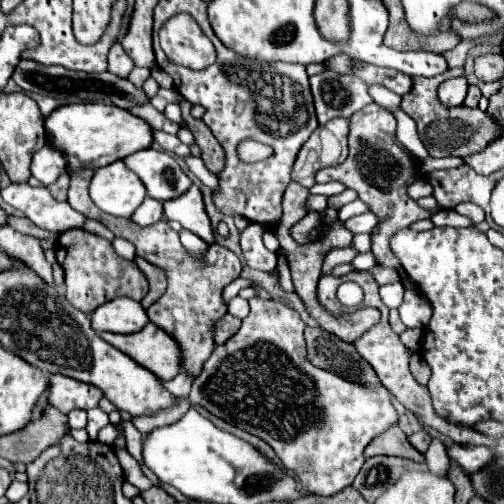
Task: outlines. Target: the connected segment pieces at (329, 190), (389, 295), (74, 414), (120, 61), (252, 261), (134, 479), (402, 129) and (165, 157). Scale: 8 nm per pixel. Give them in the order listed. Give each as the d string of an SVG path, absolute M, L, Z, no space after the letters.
M326 183L326 185L312 185L308 191L310 193L314 193L314 195L326 195L326 197L330 197L330 195L336 195L338 191L344 191L346 187L342 185L342 183Z
M390 283L380 287L380 299L390 307L398 309L398 305L403 302L404 286L402 283Z
M82 409L70 411L68 425L70 425L70 429L84 429L86 427L86 411L82 411Z
M116 41L116 43L110 47L110 53L108 53L108 71L126 77L126 75L132 71L132 67L134 67L132 59L130 59L128 53L122 49L122 45Z
M250 223L242 233L240 233L240 247L242 247L242 255L244 261L252 267L252 269L260 269L260 271L274 271L276 269L276 253L270 253L264 243L262 243L262 233L266 229L262 229L260 225Z
M114 449L114 451L116 451L116 457L118 457L118 461L120 461L120 467L122 467L122 471L124 471L124 477L126 477L132 485L136 485L140 491L150 489L150 487L152 487L152 481L142 473L140 465L136 463L136 459L134 459L126 449Z
M400 107L394 109L394 117L396 117L396 121L398 121L396 139L398 139L414 157L418 157L420 161L426 159L428 153L426 153L424 145L420 143L420 137L418 137L418 133L416 133L416 123L414 123Z
M144 149L128 155L124 163L140 177L148 195L158 201L176 199L184 195L184 191L188 191L188 187L192 185L180 165L164 151Z

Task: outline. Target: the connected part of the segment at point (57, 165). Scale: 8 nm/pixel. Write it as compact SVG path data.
M44 145L40 151L36 151L30 171L32 171L32 177L42 181L44 185L50 185L58 179L60 173L66 171L66 159L56 147Z

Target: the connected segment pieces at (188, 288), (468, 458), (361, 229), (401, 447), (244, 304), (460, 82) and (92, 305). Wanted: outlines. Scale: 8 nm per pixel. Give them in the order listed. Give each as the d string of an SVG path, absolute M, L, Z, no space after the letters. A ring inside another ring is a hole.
M78 169L70 173L70 187L68 187L68 203L72 209L80 211L84 217L88 219L96 219L100 221L104 227L108 227L116 237L122 237L126 241L130 241L136 247L136 255L150 261L152 265L160 267L166 277L168 277L168 289L166 293L146 311L150 321L156 323L156 327L160 327L164 333L172 335L172 339L176 339L178 347L182 347L182 355L180 355L180 365L182 371L186 371L188 375L192 375L192 379L196 379L202 371L204 361L210 357L214 345L214 323L226 315L226 305L222 299L222 291L228 283L232 283L236 277L240 277L242 271L242 263L240 259L228 251L226 247L214 243L208 249L206 261L204 263L194 263L192 257L184 251L184 247L178 241L178 233L174 229L168 227L166 221L158 221L150 227L140 227L136 225L132 219L124 219L124 217L112 217L104 211L100 211L90 195L88 195L88 185L92 179L94 171L92 169Z
M450 445L446 447L446 453L450 457L450 461L454 461L456 465L460 465L464 471L478 471L480 467L488 465L492 455L496 455L492 449L488 447L478 447L478 445Z
M362 213L362 215L356 215L356 217L350 217L348 221L344 221L344 227L352 233L352 235L358 235L358 233L370 233L374 227L376 227L376 215L370 215L370 213Z
M390 427L386 433L382 433L380 437L376 437L364 451L366 457L376 457L376 455L394 455L394 457L404 457L404 459L412 459L418 463L426 463L424 455L420 451L416 451L410 443L408 437L404 435L404 431L400 427Z
M236 296L233 298L227 307L227 312L230 313L231 315L240 318L241 320L247 317L249 314L250 308L249 308L249 303L247 300Z
M464 77L448 79L438 87L438 99L444 103L444 107L458 107L464 103L468 91L468 83Z
M72 229L58 235L56 259L66 275L66 299L86 315L110 299L132 297L134 301L140 301L148 293L148 281L138 265L116 255L112 243L84 229Z

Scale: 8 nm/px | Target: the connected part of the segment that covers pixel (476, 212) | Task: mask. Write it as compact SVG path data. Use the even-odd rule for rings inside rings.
M460 203L460 205L456 205L454 211L458 211L460 215L466 215L466 217L484 217L482 207L476 207L472 203Z

